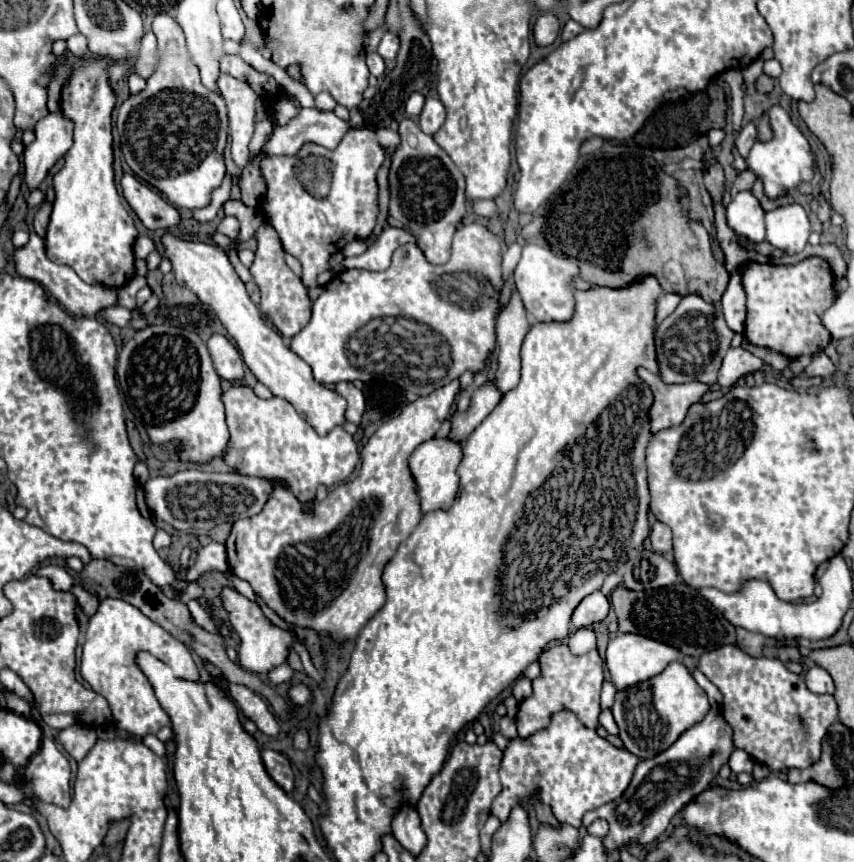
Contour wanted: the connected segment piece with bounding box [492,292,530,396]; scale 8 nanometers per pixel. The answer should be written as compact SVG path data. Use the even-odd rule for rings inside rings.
M512 292L506 308L498 316L496 324L496 342L498 342L498 354L496 354L496 372L494 372L494 384L500 388L500 394L504 396L508 390L516 388L520 380L520 346L524 342L524 336L528 332L530 324L526 320L524 304L518 296L518 292Z

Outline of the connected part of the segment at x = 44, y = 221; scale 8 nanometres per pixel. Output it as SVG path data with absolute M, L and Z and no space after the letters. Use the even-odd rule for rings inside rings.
M46 198L46 200L42 202L42 206L38 208L36 216L34 216L34 232L36 232L38 236L42 236L42 238L46 236L46 226L48 226L50 214L52 214L52 200Z

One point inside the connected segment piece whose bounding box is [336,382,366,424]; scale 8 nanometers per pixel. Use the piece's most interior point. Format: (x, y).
(354, 397)

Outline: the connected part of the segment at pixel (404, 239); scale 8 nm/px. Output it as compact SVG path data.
M384 228L382 234L366 248L364 254L344 258L346 268L364 268L364 270L386 270L394 250L402 244L414 242L414 236L402 228Z

